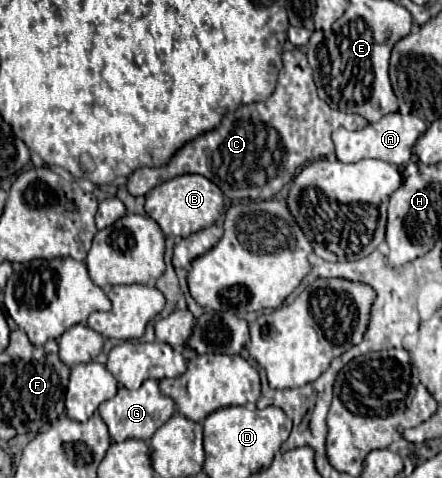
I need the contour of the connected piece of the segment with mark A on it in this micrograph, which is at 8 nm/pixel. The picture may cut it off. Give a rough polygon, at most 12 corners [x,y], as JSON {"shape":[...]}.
{"shape":[[411,111],[332,134],[340,162],[406,164],[426,130]]}

